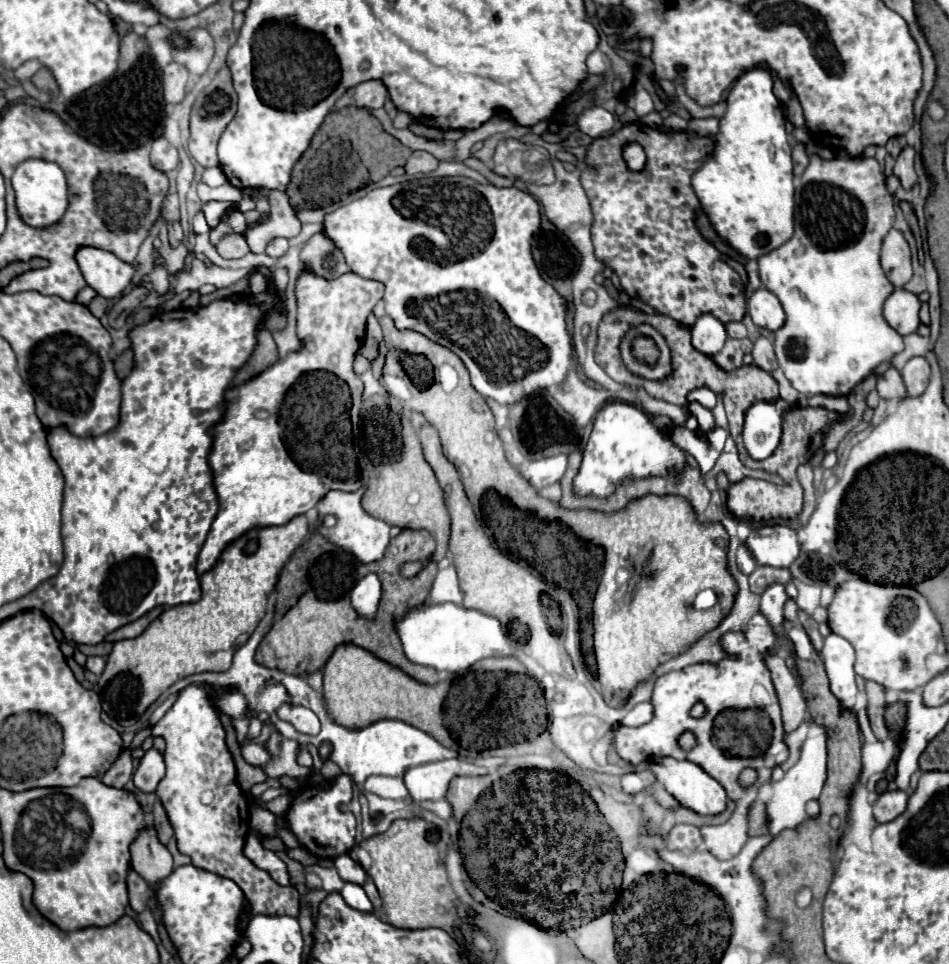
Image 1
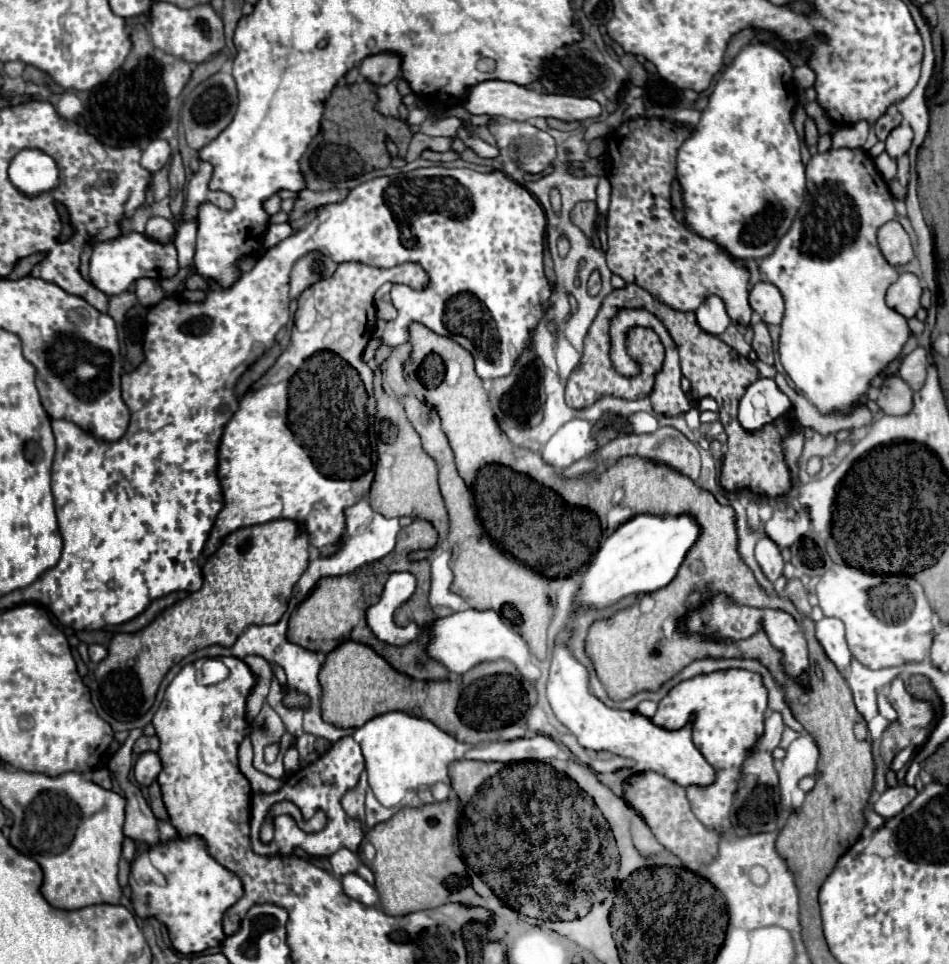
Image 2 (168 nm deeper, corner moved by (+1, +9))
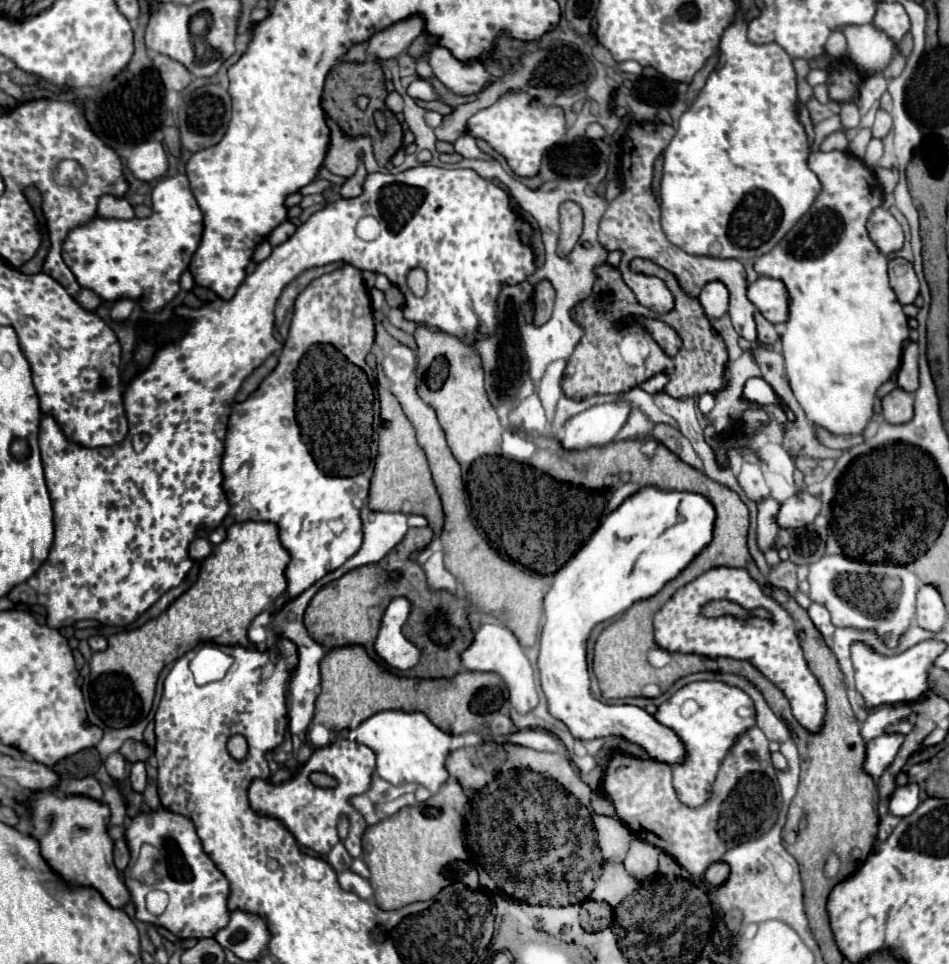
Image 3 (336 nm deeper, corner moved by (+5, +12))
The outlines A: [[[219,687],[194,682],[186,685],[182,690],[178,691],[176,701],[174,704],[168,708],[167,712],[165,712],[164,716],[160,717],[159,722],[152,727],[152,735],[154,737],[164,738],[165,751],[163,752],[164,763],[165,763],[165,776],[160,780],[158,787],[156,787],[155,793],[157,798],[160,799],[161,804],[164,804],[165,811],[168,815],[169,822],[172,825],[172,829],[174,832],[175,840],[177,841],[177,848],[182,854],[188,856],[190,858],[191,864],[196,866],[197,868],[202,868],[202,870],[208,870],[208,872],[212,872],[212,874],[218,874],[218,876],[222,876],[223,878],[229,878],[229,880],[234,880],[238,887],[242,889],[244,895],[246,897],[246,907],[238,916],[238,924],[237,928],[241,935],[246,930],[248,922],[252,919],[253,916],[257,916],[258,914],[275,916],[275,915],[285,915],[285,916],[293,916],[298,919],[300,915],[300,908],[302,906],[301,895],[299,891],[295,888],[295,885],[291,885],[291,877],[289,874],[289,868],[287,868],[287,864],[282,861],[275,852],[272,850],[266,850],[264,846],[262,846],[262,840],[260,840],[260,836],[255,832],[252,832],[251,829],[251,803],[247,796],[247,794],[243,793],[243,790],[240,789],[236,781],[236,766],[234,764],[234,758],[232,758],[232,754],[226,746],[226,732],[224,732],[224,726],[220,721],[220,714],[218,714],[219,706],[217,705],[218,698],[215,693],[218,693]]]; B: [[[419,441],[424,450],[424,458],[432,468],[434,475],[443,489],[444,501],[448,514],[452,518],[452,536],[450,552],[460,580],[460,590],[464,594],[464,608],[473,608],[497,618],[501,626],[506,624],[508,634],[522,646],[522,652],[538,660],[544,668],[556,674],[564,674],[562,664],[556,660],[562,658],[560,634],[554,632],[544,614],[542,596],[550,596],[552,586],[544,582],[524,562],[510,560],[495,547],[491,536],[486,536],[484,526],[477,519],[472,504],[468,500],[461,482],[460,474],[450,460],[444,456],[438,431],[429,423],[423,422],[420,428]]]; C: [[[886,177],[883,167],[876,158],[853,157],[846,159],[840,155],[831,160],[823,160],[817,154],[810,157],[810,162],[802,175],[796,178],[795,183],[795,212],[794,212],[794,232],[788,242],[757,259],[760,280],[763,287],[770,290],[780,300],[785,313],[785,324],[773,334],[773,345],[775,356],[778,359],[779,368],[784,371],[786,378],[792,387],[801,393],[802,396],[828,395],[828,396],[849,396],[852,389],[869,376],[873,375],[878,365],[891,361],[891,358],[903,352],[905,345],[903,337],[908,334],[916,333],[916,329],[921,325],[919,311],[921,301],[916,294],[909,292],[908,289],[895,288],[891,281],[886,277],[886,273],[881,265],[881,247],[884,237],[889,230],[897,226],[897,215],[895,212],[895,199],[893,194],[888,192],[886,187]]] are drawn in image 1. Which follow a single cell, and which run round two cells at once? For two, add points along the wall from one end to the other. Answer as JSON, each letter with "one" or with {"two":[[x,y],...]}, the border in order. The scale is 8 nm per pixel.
{"A":{"two":[[251,831],[242,846],[243,853],[275,881],[280,884],[290,885]]},"B":"one","C":{"two":[[895,288],[883,302],[882,314],[902,337]]}}

